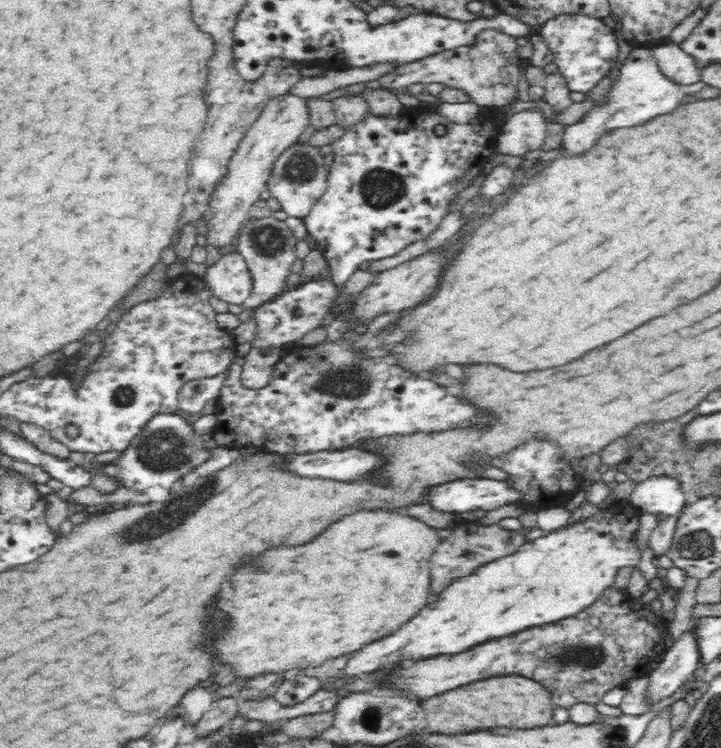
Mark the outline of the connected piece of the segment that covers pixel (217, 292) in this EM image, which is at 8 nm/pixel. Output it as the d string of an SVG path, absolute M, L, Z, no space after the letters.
M238 252L222 255L214 264L206 265L202 279L218 300L228 304L242 305L252 286L246 263Z

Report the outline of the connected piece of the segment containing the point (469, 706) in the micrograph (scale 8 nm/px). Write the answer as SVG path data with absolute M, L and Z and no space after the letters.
M494 676L486 680L478 680L466 684L464 688L456 688L427 699L432 714L428 716L430 732L464 732L470 728L538 728L550 722L552 700L550 692L536 680L528 680L524 676Z

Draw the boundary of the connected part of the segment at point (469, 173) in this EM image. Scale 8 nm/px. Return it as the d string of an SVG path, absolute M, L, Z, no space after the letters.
M420 108L407 109L399 118L380 118L374 114L370 114L358 124L350 125L348 132L338 138L332 144L334 154L333 163L330 168L330 176L328 176L328 188L324 194L316 201L308 216L304 219L306 228L312 238L316 241L316 248L322 251L322 254L327 259L329 277L334 283L344 284L351 274L356 270L360 270L360 266L369 260L380 260L381 258L390 258L396 256L403 248L410 244L427 237L437 226L440 221L448 214L448 205L450 200L464 188L472 184L472 180L476 180L481 176L482 164L491 159L491 154L497 144L498 127L501 123L492 125L490 120L478 121L477 126L456 126L440 116L437 112L427 114Z

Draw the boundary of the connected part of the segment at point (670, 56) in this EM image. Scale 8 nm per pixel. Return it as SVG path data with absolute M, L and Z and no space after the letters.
M665 41L660 46L652 47L658 59L658 67L670 79L680 84L694 84L701 80L701 68L698 60L686 49L680 47L680 42Z

